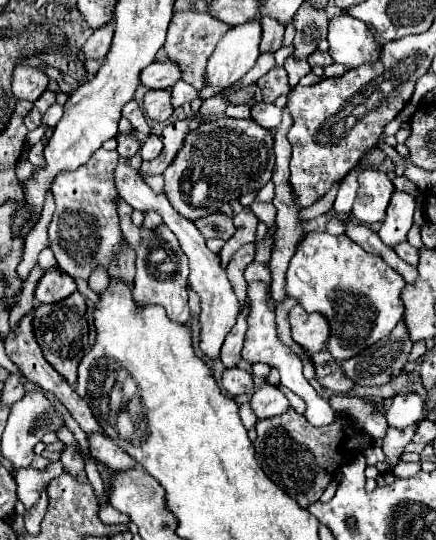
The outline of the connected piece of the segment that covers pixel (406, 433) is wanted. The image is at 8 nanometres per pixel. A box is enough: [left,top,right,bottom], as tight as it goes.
[383,423,419,465]

